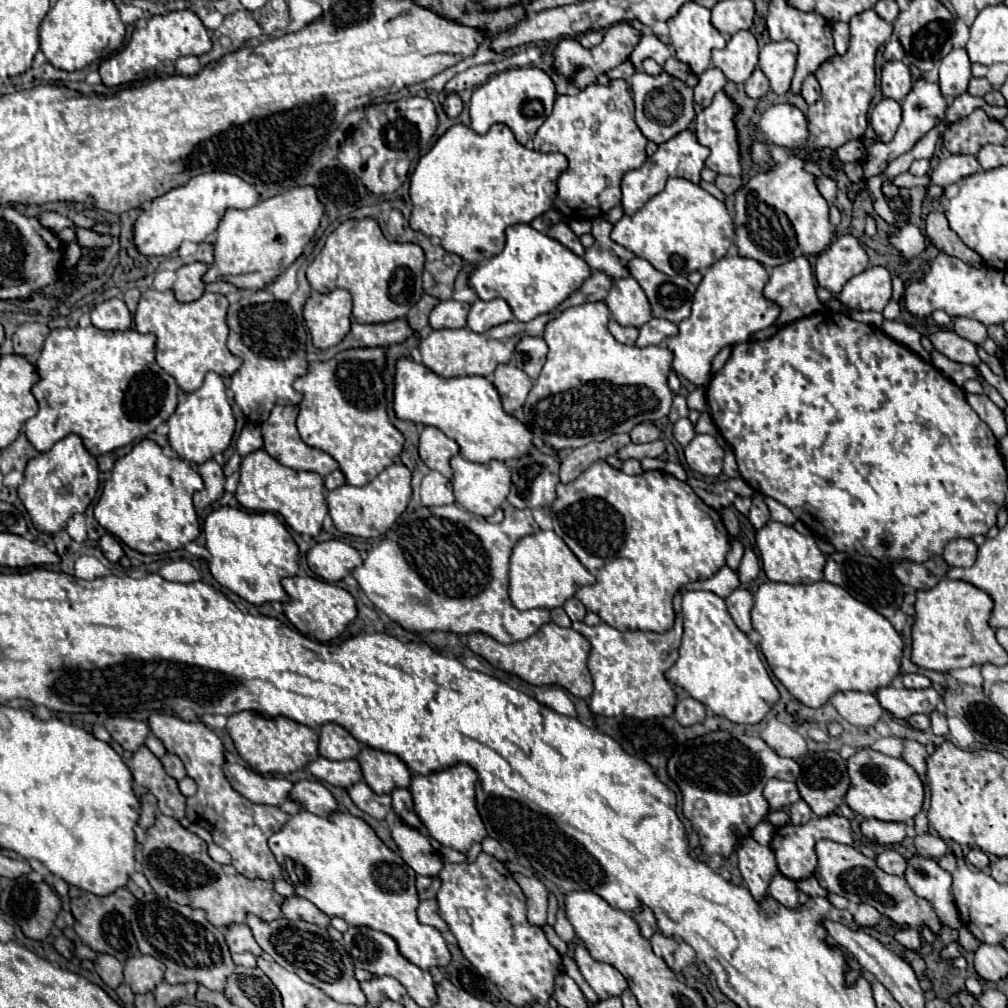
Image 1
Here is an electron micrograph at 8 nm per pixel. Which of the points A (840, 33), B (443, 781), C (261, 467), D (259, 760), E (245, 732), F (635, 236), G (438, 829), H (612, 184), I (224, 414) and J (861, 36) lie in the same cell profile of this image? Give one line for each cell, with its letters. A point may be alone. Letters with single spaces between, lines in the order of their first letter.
A
B G
C
D E
F
H
I
J

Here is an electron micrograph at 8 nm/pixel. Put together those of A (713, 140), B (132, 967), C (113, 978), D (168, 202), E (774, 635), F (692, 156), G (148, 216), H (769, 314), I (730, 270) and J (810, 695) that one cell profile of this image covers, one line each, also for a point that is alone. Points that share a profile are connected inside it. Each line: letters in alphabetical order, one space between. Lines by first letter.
A
B
C
D G
E J
F
H I

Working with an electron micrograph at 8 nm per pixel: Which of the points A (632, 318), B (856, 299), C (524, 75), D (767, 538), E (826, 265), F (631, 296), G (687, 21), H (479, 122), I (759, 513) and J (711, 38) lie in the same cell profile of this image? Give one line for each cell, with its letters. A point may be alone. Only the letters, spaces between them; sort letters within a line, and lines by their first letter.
A F
B
C H
D
E
G J
I

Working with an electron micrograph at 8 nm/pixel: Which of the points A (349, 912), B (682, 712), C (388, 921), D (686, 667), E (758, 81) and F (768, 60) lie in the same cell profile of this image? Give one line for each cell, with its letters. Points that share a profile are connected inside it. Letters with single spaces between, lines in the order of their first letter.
A C
B
D
E
F

